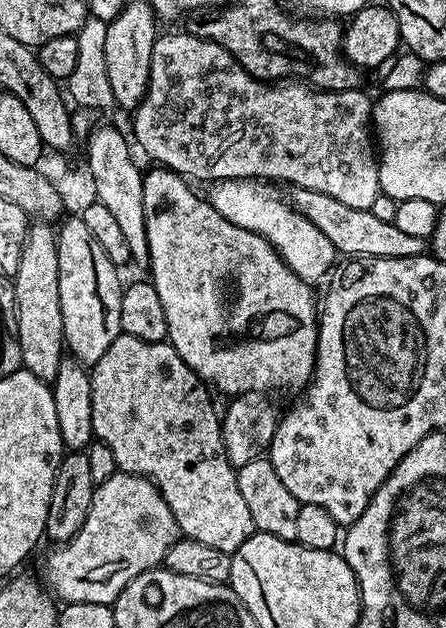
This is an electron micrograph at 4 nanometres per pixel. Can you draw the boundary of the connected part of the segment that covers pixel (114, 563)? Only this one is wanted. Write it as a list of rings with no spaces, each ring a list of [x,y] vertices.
[[[117,470],[110,478],[106,478],[106,482],[97,484],[94,502],[90,506],[90,514],[86,514],[86,522],[82,522],[82,530],[78,530],[78,534],[68,543],[51,549],[53,552],[48,556],[48,569],[43,579],[53,597],[64,604],[102,602],[113,605],[118,594],[122,594],[122,590],[130,581],[138,578],[138,574],[163,565],[166,550],[170,550],[170,546],[174,546],[181,536],[178,522],[156,485],[144,476]]]

